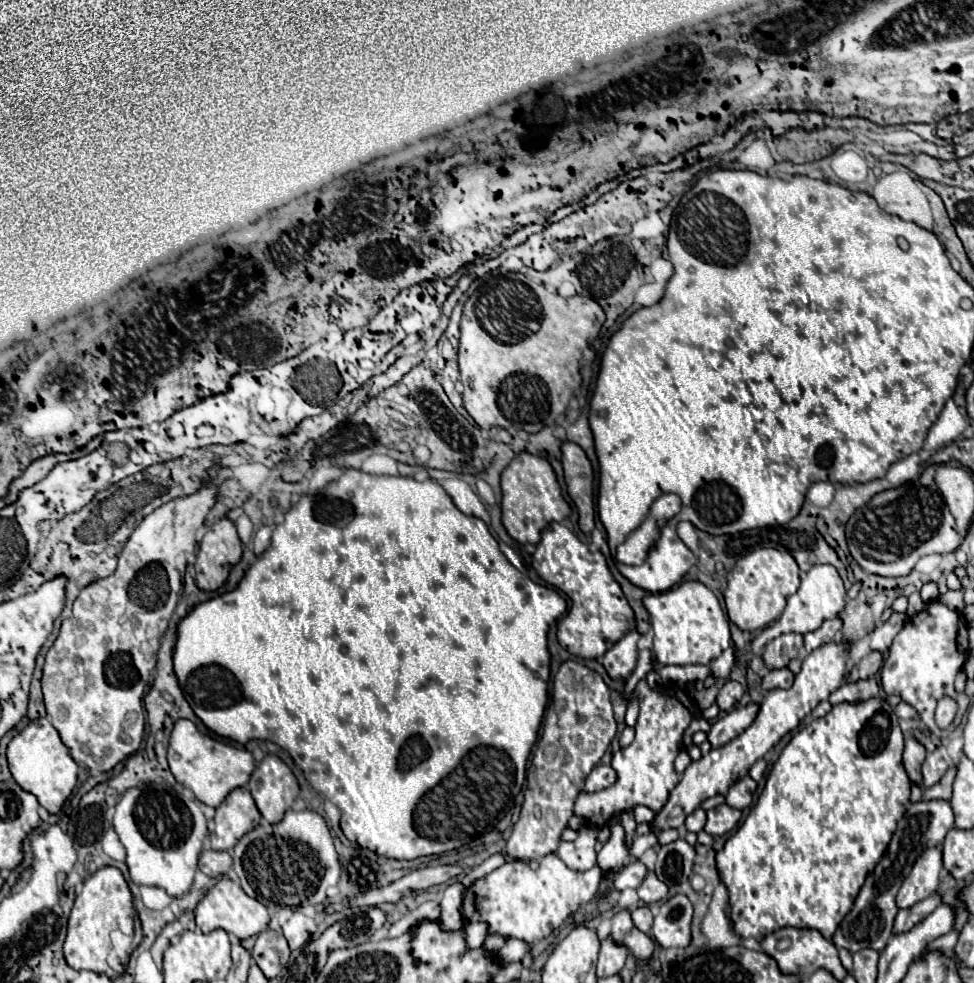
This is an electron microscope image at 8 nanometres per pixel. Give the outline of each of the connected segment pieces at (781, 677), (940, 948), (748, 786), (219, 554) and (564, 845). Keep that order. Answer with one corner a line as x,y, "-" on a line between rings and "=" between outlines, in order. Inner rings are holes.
781,668
781,670
771,670
763,676
763,690
773,690
773,688
791,688
793,684
793,674
789,668
=
951,930
949,934
945,934
945,936
941,936
939,940
933,940
927,948
925,948
925,952
923,952
923,956
927,956
929,952
943,952
945,956
951,956
951,952
953,952
953,948
955,948
955,944
957,944
957,932
955,930
=
743,776
739,778
725,794
725,800
731,808
737,808
737,810
743,810
747,808
751,802
753,802
753,792
755,792
757,784
751,776
=
219,518
211,532
201,540
197,562
195,562
195,580
201,590
217,590
233,564
239,562
243,554
243,542
237,534
235,524
229,518
=
581,826
577,832
577,840
561,842
557,856
571,868
571,870
589,870
597,862
595,842
597,842
597,828

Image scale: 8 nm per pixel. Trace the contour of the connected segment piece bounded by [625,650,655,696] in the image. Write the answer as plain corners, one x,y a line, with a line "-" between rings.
643,650
639,652
637,660
637,668
633,670
633,674
627,678
625,682
625,694
629,696
631,690
635,688
635,684
645,678
649,672
653,672
653,662
655,662
655,656
651,650

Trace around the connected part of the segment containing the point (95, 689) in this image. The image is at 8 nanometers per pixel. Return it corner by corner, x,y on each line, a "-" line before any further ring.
213,464
207,468
207,474
211,478
209,484
203,484
195,494
173,498
143,518
119,554
117,570
81,590
71,618
63,620
59,636
45,656
41,684
47,718
61,734
61,740
71,750
75,762
87,764
91,772
115,768
141,746
145,730
143,694
157,662
159,640
167,630
169,618
183,592
183,574
187,566
185,554
193,552
197,546
197,530
217,502
219,484
233,478
233,470
223,464

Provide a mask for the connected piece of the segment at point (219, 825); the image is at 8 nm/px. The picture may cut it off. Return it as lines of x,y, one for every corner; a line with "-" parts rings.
235,788
221,802
213,820
215,828
209,836
211,848
231,850
243,834
247,834
259,824
261,814
255,806
255,800
251,798
251,792
247,792
245,788

